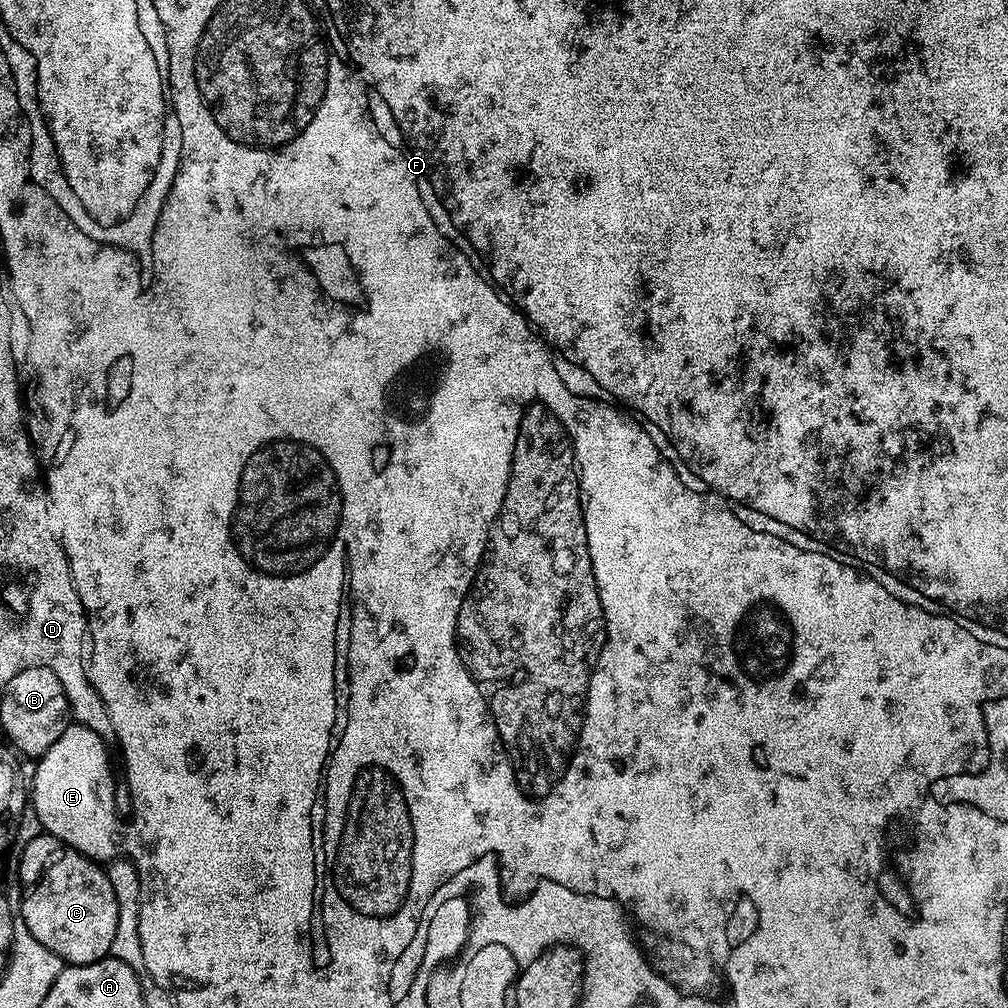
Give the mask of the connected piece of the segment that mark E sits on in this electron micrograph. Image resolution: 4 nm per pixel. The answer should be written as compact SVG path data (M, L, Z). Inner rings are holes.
M70 722L62 735L35 763L36 770L30 780L30 808L34 810L41 828L47 835L54 836L78 850L88 859L105 862L118 852L118 814L116 812L116 790L110 768L105 737L89 727Z

